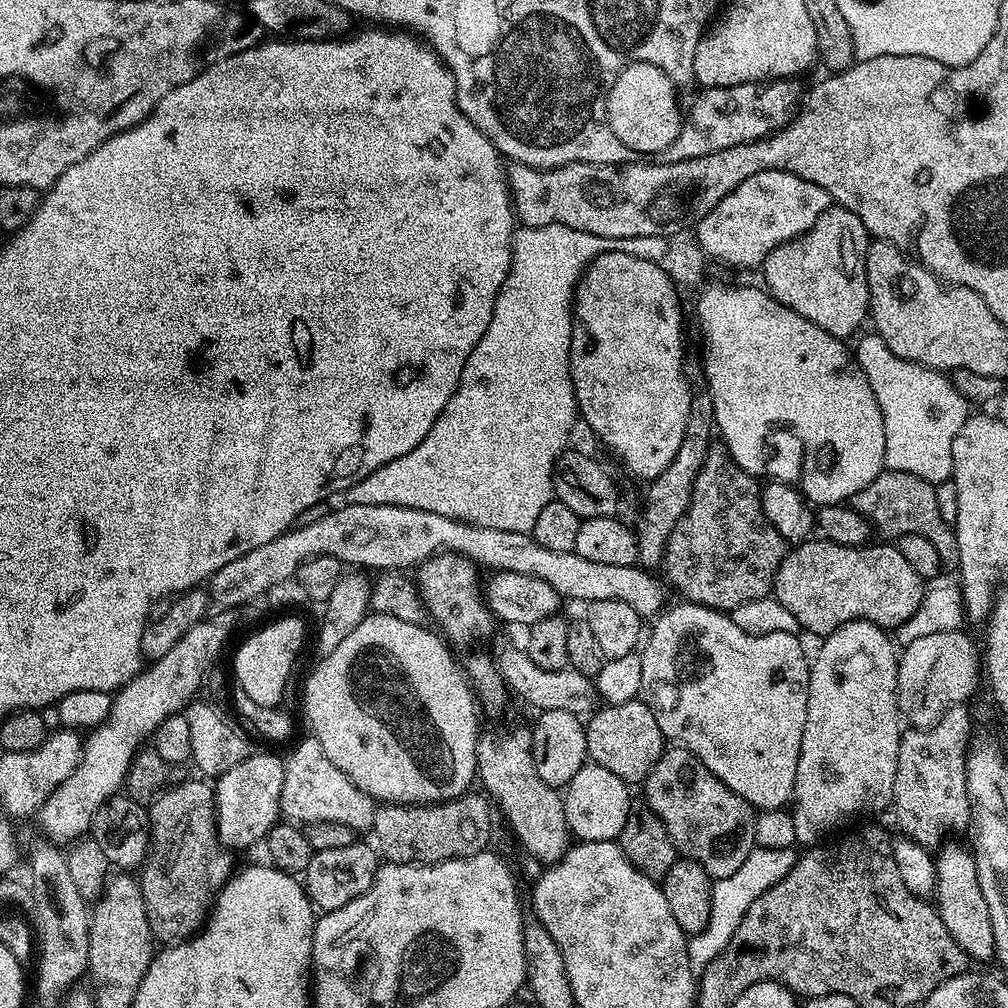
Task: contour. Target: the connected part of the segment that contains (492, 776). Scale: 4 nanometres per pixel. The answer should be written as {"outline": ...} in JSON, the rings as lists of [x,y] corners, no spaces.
{"outline":[[[525,727],[505,736],[481,735],[476,743],[476,767],[479,783],[484,783],[483,791],[494,801],[499,815],[501,812],[508,819],[517,842],[528,851],[527,855],[544,866],[557,864],[572,847],[574,837],[566,822],[563,795],[546,786],[546,782],[538,778],[538,770],[534,770],[531,731]]]}

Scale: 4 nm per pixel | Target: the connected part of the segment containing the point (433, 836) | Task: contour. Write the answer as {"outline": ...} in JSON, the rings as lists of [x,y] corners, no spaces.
{"outline":[[[472,795],[434,804],[384,804],[377,807],[370,829],[377,853],[389,864],[441,864],[485,851],[491,845],[488,843],[492,840],[494,810],[483,795]]]}

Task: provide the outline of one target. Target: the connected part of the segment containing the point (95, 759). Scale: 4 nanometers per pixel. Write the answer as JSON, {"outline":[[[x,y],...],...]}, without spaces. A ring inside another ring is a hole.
{"outline":[[[226,617],[212,619],[205,618],[190,626],[190,630],[182,634],[174,650],[151,661],[136,673],[129,684],[125,684],[112,696],[108,718],[87,733],[80,760],[70,778],[57,786],[38,809],[40,828],[44,831],[41,833],[53,844],[71,845],[91,829],[96,811],[123,789],[130,762],[136,757],[141,745],[155,733],[163,720],[177,715],[199,693],[196,691],[199,690],[208,667],[219,658],[220,651],[232,632],[232,624]]]}

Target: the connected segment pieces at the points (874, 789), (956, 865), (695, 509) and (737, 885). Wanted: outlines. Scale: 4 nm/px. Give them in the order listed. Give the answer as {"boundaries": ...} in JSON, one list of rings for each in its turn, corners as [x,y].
{"boundaries":[[[[852,620],[836,632],[823,637],[820,649],[816,652],[816,660],[811,661],[808,674],[808,709],[806,710],[806,726],[802,734],[802,746],[800,747],[800,757],[798,758],[798,770],[796,771],[796,781],[792,791],[790,801],[790,811],[794,822],[794,834],[797,841],[804,846],[812,846],[823,832],[828,832],[831,828],[836,828],[840,820],[848,820],[851,816],[856,816],[859,812],[876,812],[879,808],[887,809],[892,802],[892,791],[894,790],[894,778],[896,777],[896,767],[898,766],[898,746],[902,735],[902,716],[897,709],[897,661],[898,648],[893,637],[877,624],[872,624],[869,620]]],[[[945,843],[935,857],[936,890],[934,898],[937,912],[946,924],[951,937],[963,948],[971,961],[986,962],[996,954],[994,928],[990,917],[990,908],[982,895],[978,883],[977,864],[975,856],[964,845]]],[[[709,451],[692,487],[692,500],[686,514],[668,539],[668,551],[664,554],[663,563],[672,567],[668,572],[669,578],[688,595],[685,597],[691,603],[703,604],[705,608],[728,614],[742,602],[763,600],[773,591],[776,572],[785,555],[784,535],[768,521],[764,513],[761,481],[739,468],[727,451]]],[[[757,846],[746,858],[746,862],[742,862],[742,866],[738,866],[738,870],[730,874],[730,878],[722,878],[713,883],[710,922],[706,922],[704,929],[695,933],[688,941],[688,957],[693,969],[704,969],[732,941],[734,930],[738,930],[750,902],[754,902],[754,898],[760,896],[766,888],[783,878],[794,866],[797,855],[795,847],[762,848]]]]}

